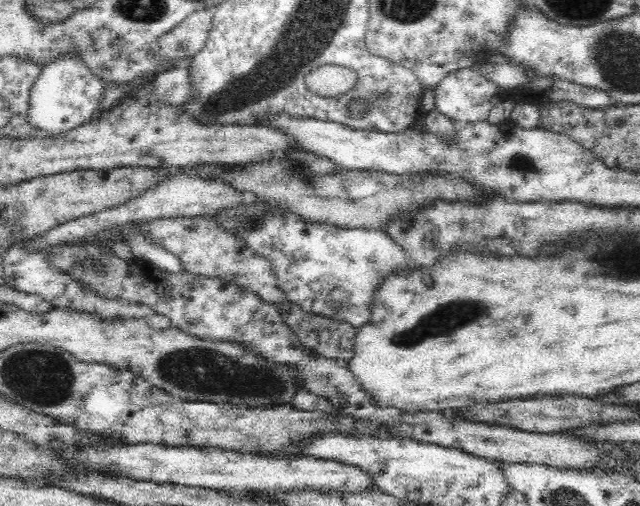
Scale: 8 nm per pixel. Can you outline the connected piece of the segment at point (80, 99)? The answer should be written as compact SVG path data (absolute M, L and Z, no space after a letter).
M67 52L53 64L42 66L30 86L26 123L45 137L56 137L85 123L100 101L102 82L72 52Z

